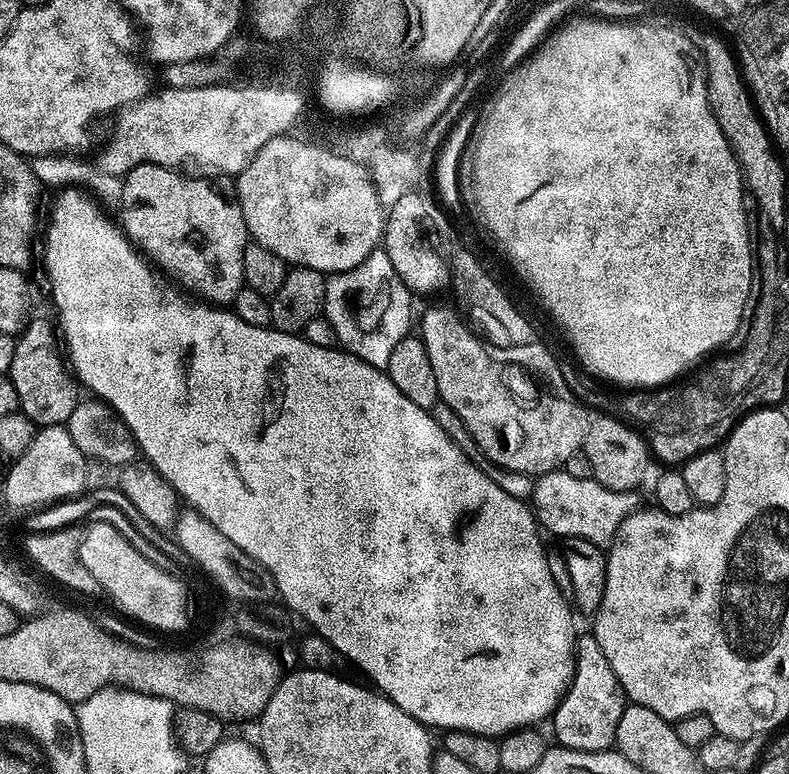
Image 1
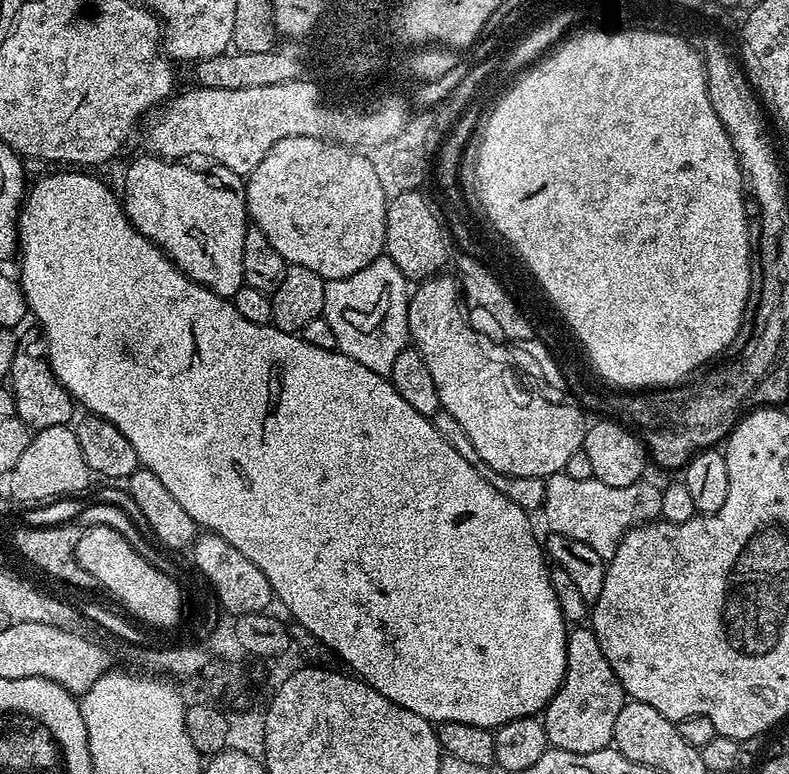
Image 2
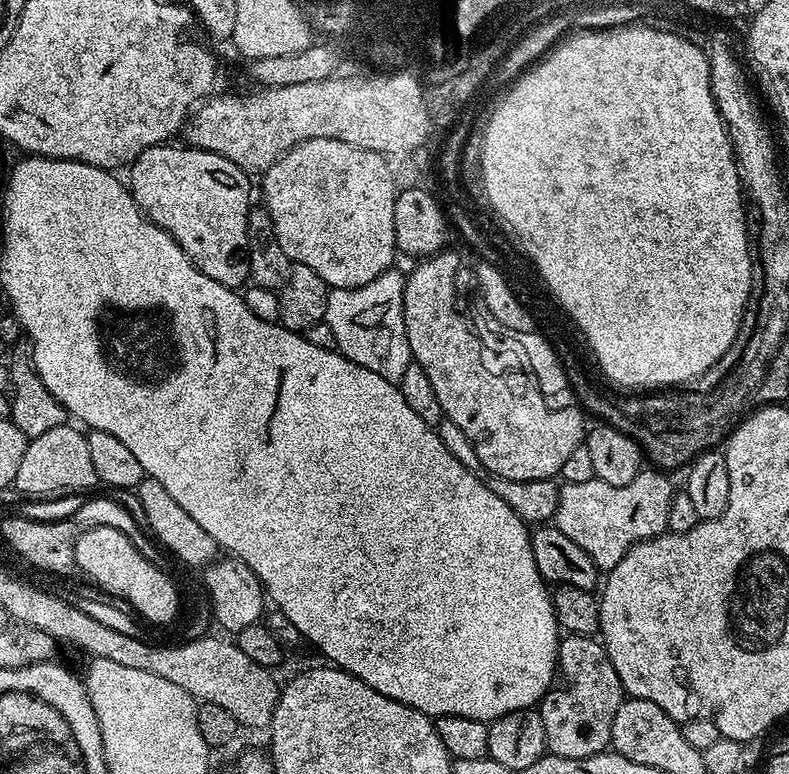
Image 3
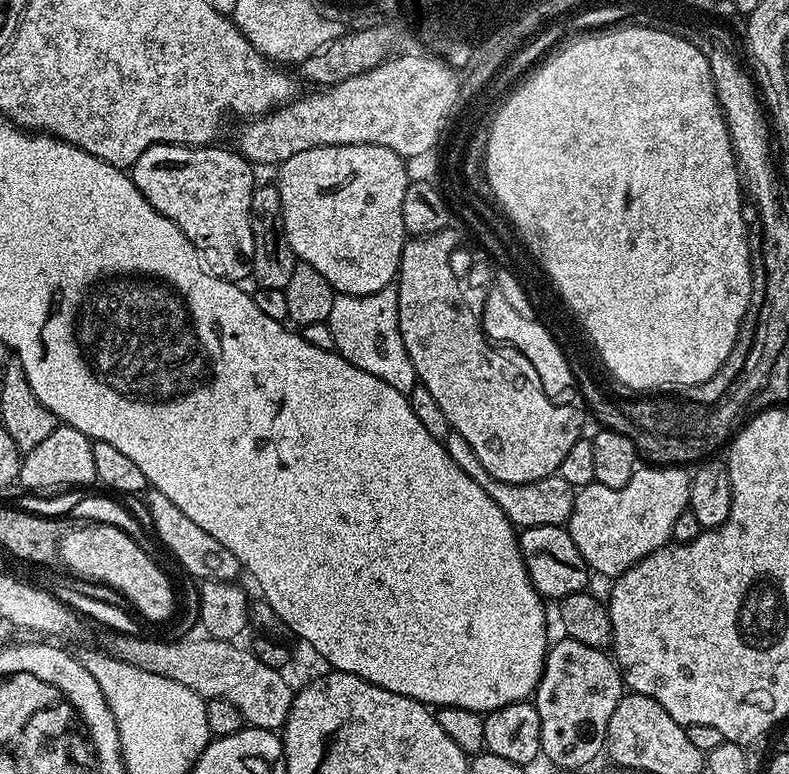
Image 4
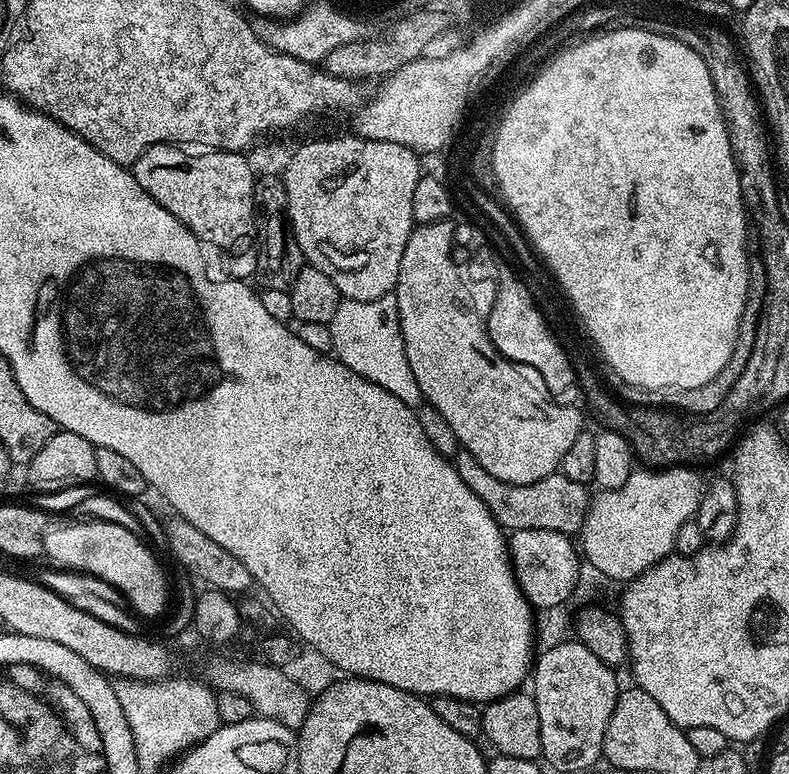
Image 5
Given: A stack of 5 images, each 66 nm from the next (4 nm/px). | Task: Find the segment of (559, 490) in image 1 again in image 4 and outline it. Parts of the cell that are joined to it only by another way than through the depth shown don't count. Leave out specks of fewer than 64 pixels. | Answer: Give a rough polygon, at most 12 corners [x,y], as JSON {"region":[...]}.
{"region":[[640,466],[579,489],[566,527],[615,578],[672,540],[691,475]]}

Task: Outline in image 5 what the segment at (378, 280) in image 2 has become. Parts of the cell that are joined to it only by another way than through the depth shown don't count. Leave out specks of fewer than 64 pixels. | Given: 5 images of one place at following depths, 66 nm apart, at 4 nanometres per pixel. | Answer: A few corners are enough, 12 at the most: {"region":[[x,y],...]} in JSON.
{"region":[[395,295],[341,299],[327,325],[354,374],[413,410]]}

